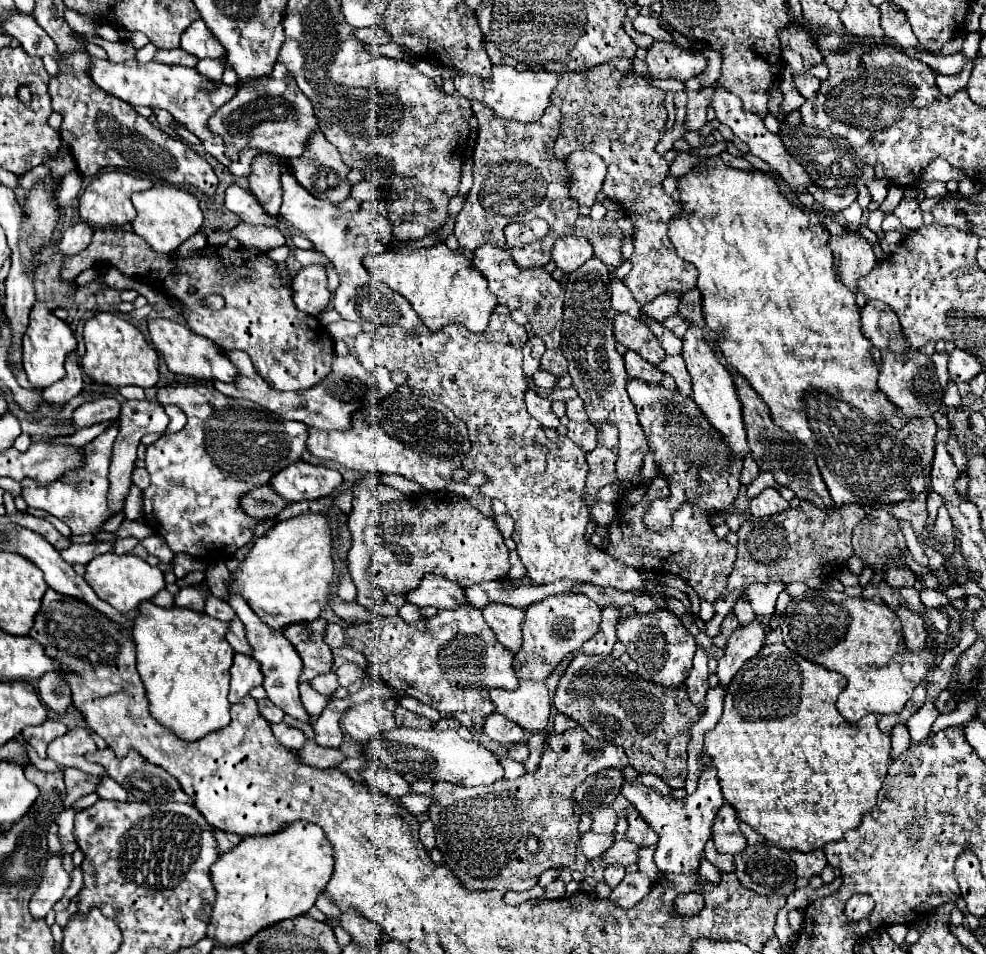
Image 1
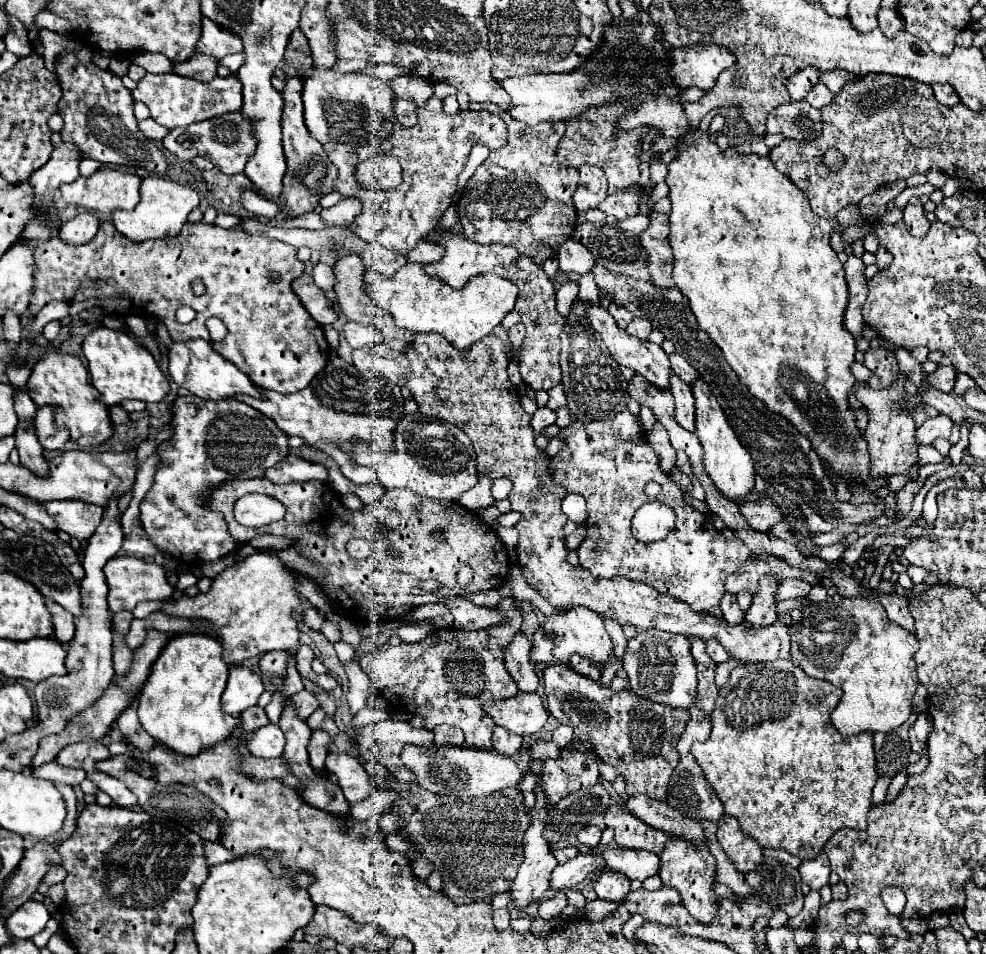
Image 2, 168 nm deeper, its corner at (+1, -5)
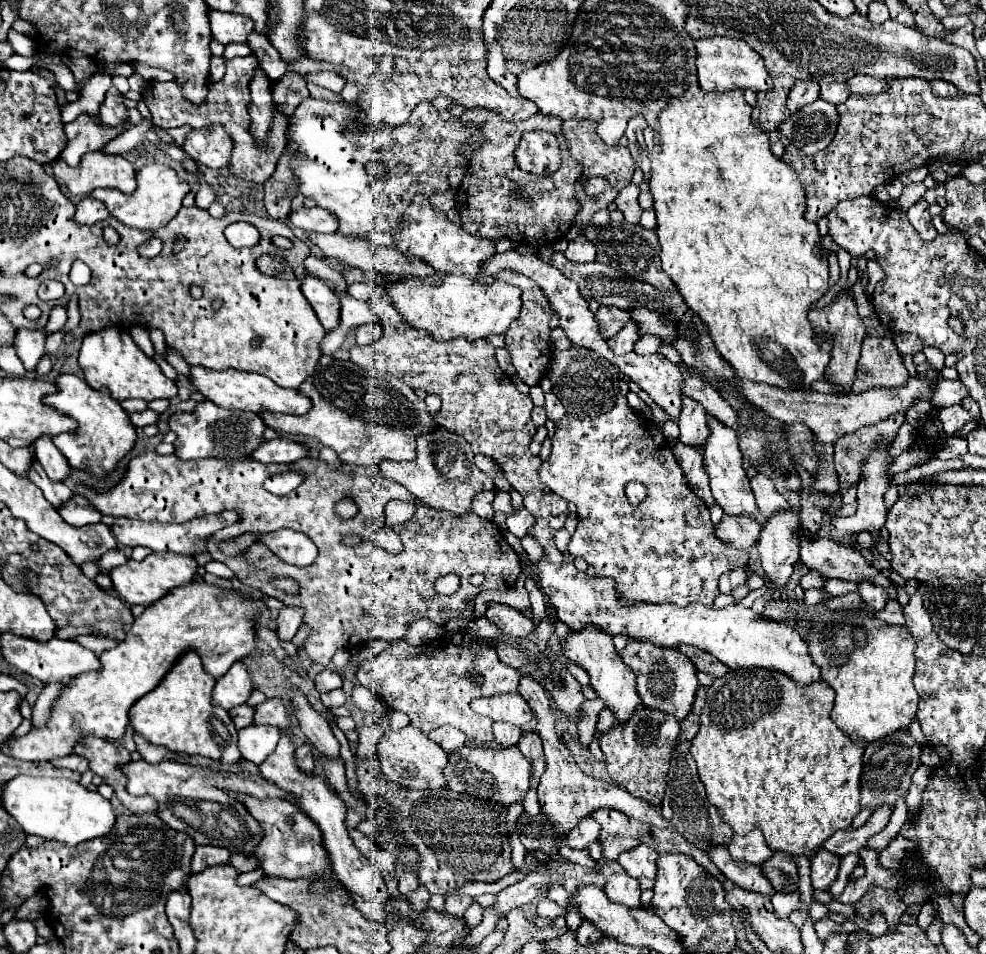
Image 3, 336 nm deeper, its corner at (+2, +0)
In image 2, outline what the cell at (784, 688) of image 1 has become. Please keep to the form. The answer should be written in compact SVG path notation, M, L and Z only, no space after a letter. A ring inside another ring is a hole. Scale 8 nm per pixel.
M775 660L775 662L767 662L767 664L751 664L751 666L737 666L733 668L729 680L719 688L719 696L715 700L715 710L711 712L711 734L703 744L693 744L691 746L691 754L697 760L697 764L701 766L707 782L713 786L713 790L717 792L719 800L723 802L725 814L733 816L739 820L741 832L755 838L763 848L783 848L793 856L799 856L801 860L811 860L815 858L825 842L841 828L851 828L851 830L865 830L867 828L867 814L871 810L871 792L873 786L877 782L877 774L875 774L875 752L873 752L873 734L871 732L863 732L859 736L841 736L837 732L837 728L831 724L829 716L835 708L835 704L841 698L841 690L829 682L817 680L807 676L799 666L795 666L791 660Z

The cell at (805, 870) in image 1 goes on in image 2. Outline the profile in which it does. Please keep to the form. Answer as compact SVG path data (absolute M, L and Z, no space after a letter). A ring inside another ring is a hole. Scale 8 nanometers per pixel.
M821 852L817 858L813 860L805 860L799 868L799 874L803 878L803 882L811 888L811 890L819 890L821 886L829 884L829 858L825 852Z

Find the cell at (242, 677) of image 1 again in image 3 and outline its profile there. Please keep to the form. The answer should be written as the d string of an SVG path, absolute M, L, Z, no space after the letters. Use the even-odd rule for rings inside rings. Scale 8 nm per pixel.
M236 661L226 675L222 675L216 681L214 693L212 693L212 705L222 709L232 709L238 705L244 705L252 693L254 685L246 671L246 665L242 661Z

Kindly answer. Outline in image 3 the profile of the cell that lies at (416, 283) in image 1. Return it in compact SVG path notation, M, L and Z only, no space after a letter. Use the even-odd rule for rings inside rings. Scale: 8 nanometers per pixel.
M430 275L426 279L406 277L390 283L382 283L386 295L392 301L392 307L414 327L426 329L436 341L448 341L456 337L466 337L468 341L488 337L490 333L504 335L510 323L520 313L520 289L494 281L490 285L482 285L468 277L454 277L446 275L438 279Z

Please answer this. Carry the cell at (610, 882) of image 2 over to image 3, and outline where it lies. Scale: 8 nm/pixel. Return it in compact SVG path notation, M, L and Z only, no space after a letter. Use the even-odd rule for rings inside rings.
M614 873L608 877L602 891L610 897L614 903L622 905L640 905L640 885L636 879L632 879L626 873Z

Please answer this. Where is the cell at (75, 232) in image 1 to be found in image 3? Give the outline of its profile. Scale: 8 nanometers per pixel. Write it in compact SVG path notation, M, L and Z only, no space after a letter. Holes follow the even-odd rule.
M84 197L78 205L76 205L76 215L74 221L78 225L94 225L98 221L104 221L108 217L106 207L102 205L102 201L94 199L94 197Z

